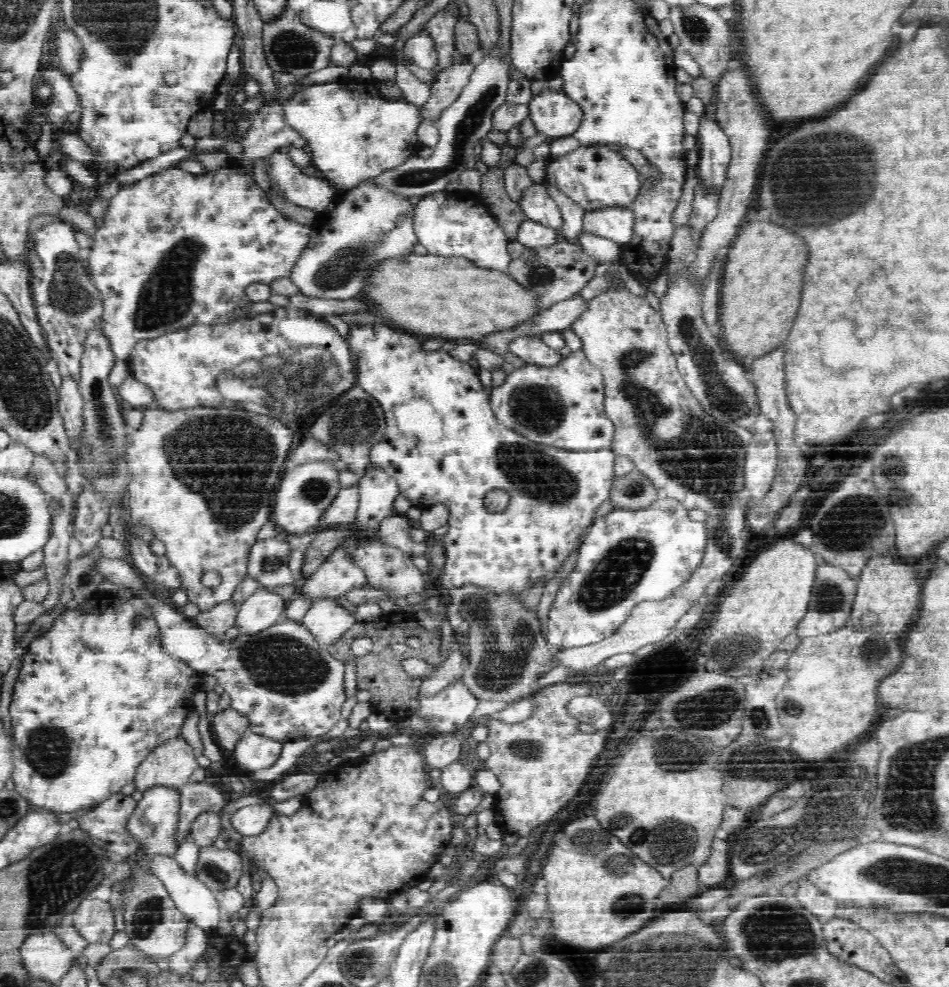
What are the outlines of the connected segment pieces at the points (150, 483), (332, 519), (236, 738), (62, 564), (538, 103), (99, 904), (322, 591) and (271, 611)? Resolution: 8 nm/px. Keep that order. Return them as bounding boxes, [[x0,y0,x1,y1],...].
[[125,406,294,610],[314,483,359,531],[210,707,249,750],[41,502,74,614],[530,90,584,138],[73,900,116,943],[301,548,373,599],[233,588,286,636]]

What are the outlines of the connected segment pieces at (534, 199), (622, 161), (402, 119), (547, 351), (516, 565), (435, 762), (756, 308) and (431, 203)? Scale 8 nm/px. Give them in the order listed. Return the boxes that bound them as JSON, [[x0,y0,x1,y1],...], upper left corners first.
[[519,183,564,229],[543,144,644,211],[283,80,422,190],[507,335,563,368],[345,322,615,596],[424,733,462,769],[718,220,810,356],[414,192,511,271]]

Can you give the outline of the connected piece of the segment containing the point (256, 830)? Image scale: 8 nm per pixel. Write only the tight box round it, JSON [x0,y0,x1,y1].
[231,804,274,836]

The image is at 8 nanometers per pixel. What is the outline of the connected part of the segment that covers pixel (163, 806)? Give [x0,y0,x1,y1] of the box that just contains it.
[128,784,180,870]

